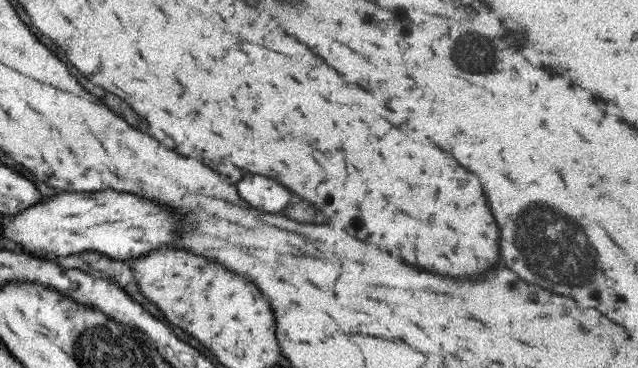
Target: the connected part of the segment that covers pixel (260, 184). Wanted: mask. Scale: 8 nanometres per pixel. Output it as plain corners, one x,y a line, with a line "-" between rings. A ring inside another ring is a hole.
248,174
240,178
236,188
238,188
238,196
244,202
248,202
254,208
266,210
266,212
278,212
290,200
290,194
286,188
282,188
270,178
256,176
256,174

